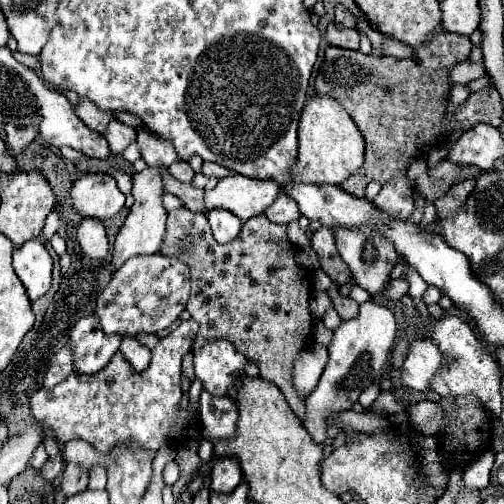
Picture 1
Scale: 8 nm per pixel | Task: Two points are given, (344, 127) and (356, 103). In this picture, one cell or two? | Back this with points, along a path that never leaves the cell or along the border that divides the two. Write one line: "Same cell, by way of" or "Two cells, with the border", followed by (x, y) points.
Two cells, with the border (317, 94), (337, 100), (346, 109), (346, 112), (350, 114), (365, 140), (365, 158), (362, 167), (355, 174), (346, 178), (346, 181), (340, 185)

